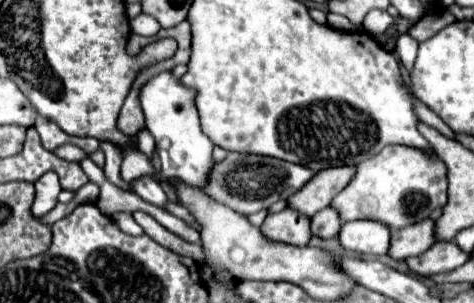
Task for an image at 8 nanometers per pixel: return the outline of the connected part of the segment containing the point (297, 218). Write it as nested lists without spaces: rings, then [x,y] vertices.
[[[285,208],[277,214],[269,214],[259,230],[267,240],[291,246],[307,246],[311,240],[309,218],[291,208]]]

